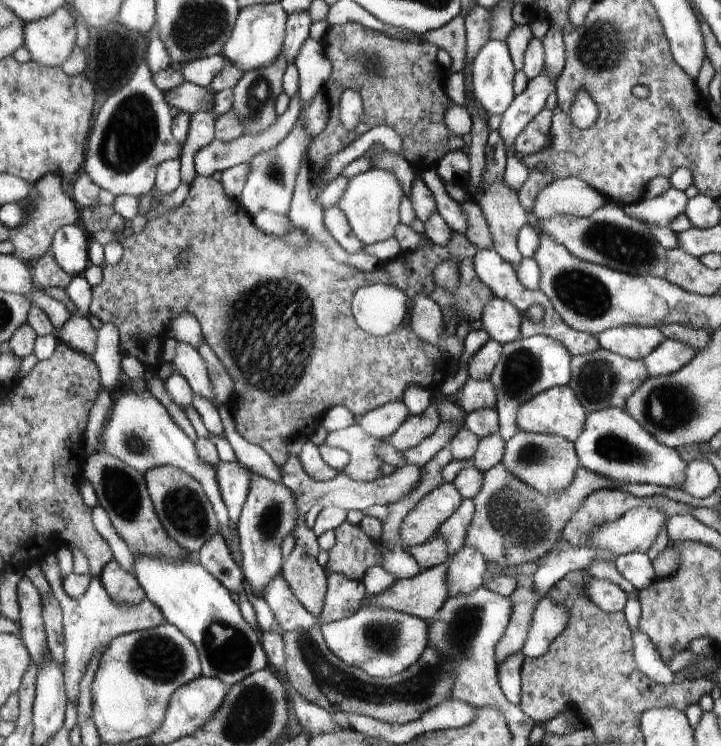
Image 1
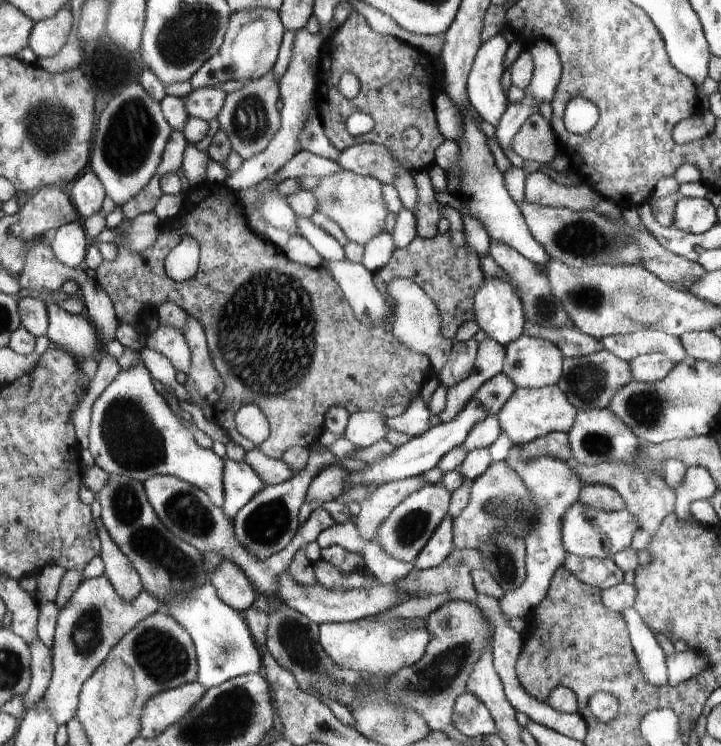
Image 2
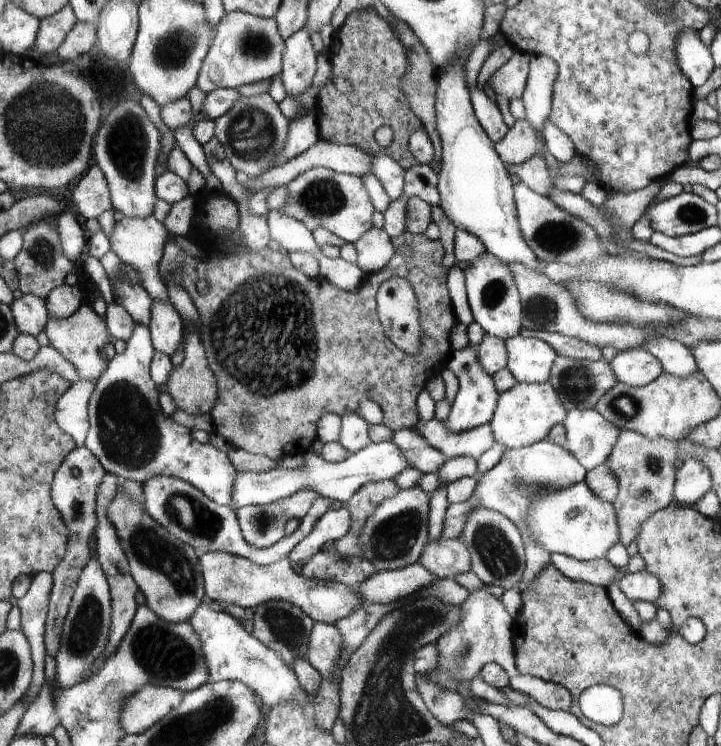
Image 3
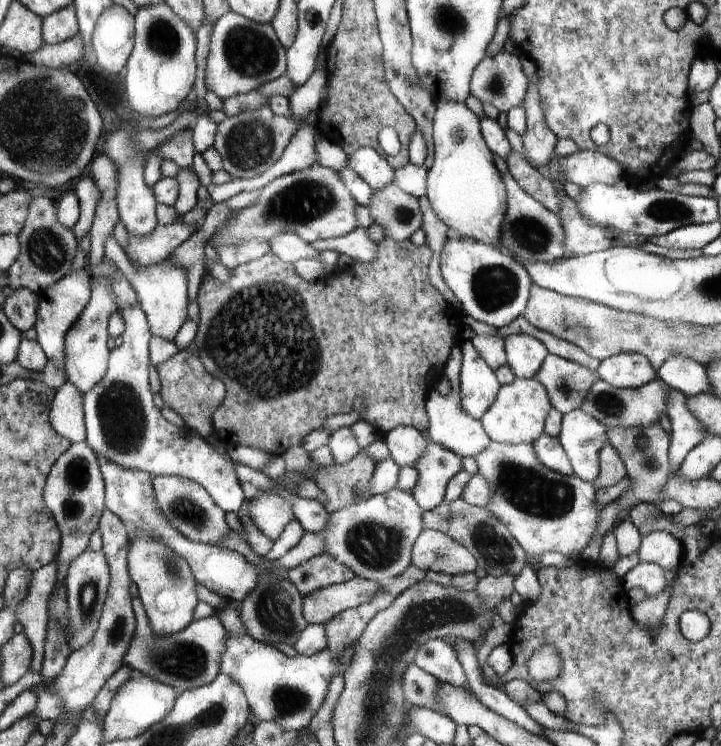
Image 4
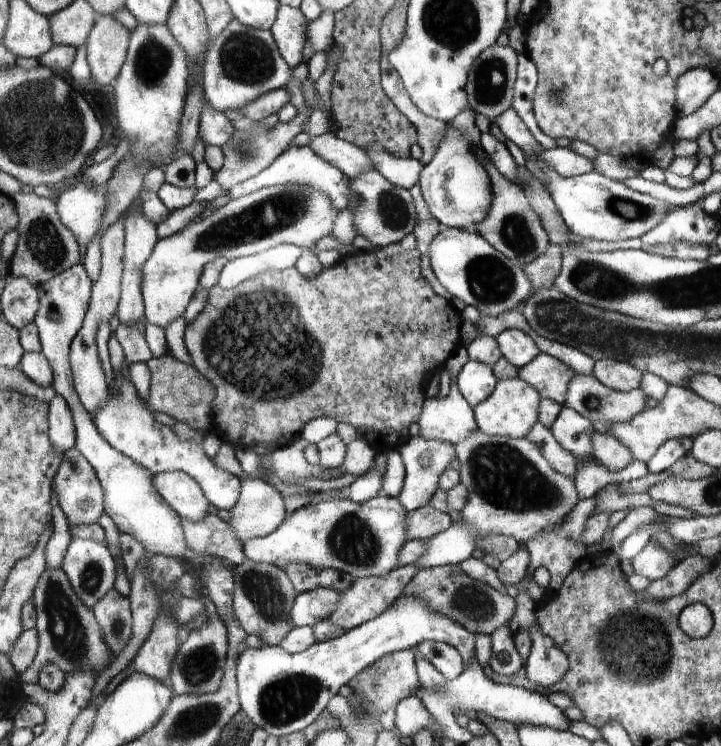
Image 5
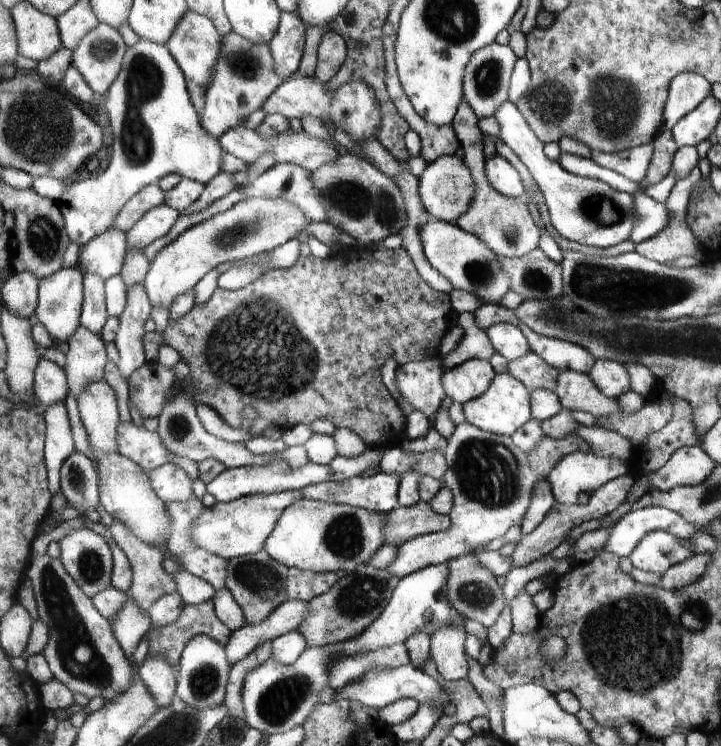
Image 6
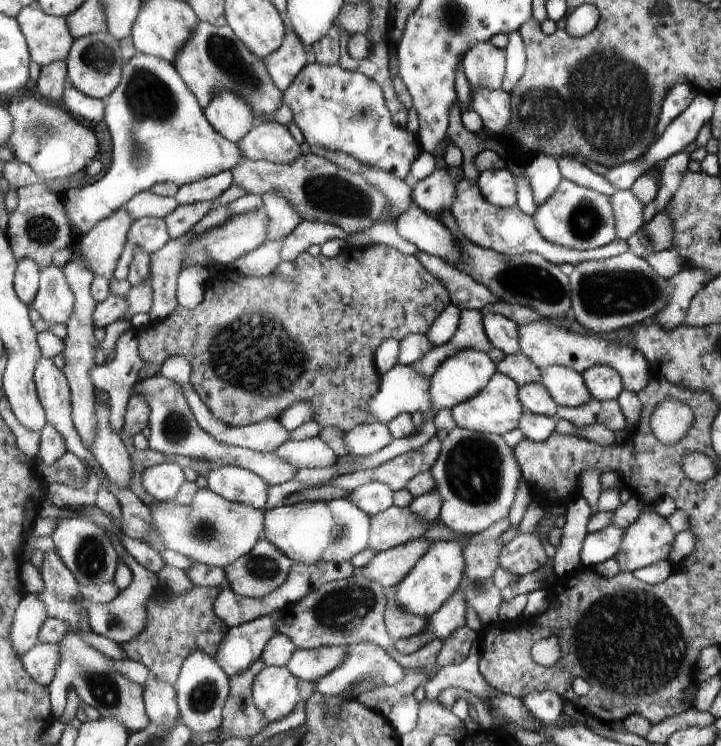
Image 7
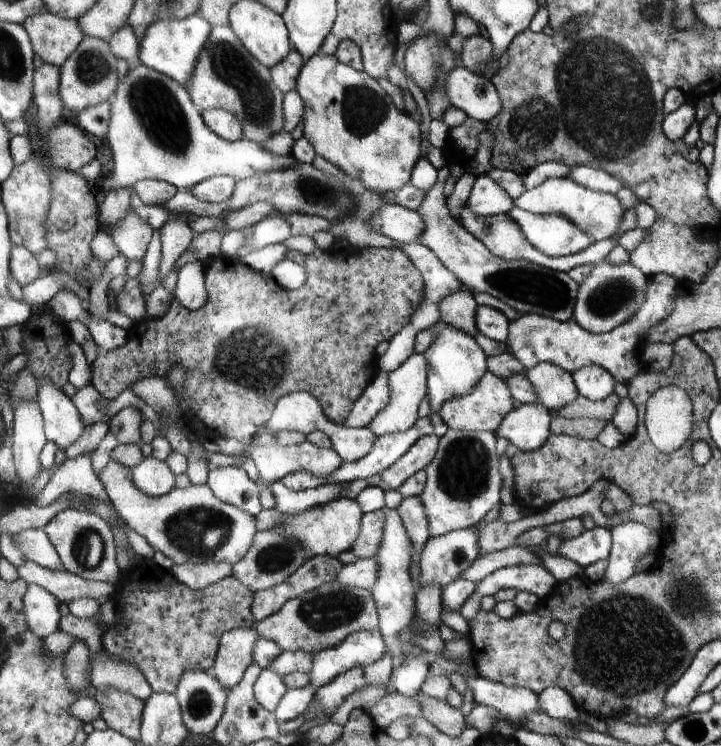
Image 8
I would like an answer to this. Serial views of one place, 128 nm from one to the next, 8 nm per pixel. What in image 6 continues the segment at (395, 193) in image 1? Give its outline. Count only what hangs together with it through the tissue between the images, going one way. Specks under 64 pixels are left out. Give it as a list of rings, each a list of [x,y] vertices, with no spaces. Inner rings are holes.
[[[247,194],[244,200],[237,202],[231,209],[192,225],[156,255],[145,282],[153,306],[171,310],[181,295],[192,291],[198,281],[221,262],[240,261],[268,253],[298,236],[308,223],[304,211],[288,199]]]

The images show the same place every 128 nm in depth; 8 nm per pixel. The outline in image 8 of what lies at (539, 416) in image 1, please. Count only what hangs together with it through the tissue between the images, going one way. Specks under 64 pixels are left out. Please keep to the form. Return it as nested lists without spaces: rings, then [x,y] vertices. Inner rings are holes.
[[[486,371],[482,375],[479,384],[475,386],[475,389],[470,394],[446,401],[440,407],[438,414],[449,429],[490,431],[496,434],[505,418],[507,418],[507,414],[515,407],[516,403],[505,379],[501,379],[498,375]]]

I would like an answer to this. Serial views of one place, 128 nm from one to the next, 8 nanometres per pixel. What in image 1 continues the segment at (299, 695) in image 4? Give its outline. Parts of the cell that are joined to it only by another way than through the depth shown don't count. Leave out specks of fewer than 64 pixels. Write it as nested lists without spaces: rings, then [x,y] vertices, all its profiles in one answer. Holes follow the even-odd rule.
[[[140,554],[137,556],[136,577],[147,591],[147,596],[160,606],[166,619],[182,631],[198,648],[202,677],[218,678],[224,684],[232,685],[241,682],[244,677],[249,677],[250,674],[258,672],[260,669],[269,667],[267,654],[264,654],[259,639],[261,636],[259,631],[244,620],[234,596],[214,575],[210,574],[207,568],[198,562],[197,555],[189,554],[188,558],[182,558],[176,566],[176,562],[172,562],[172,560]]]

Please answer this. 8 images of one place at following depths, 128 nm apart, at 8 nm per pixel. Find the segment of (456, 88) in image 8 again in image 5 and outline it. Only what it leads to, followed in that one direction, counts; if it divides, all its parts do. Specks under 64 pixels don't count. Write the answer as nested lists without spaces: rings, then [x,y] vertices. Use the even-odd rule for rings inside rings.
[[[524,153],[526,159],[534,159],[549,176],[546,185],[556,208],[562,216],[570,234],[592,240],[616,242],[627,238],[640,238],[645,232],[660,224],[677,206],[666,201],[636,192],[625,186],[622,181],[613,181],[596,171],[572,178],[562,178],[542,159]]]

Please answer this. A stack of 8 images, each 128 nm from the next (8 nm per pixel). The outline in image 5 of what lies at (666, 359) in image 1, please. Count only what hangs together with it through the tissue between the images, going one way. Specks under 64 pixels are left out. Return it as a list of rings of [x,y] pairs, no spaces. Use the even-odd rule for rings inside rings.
[[[614,359],[595,361],[593,375],[604,386],[624,392],[640,388],[641,379],[644,378],[644,372],[637,369],[631,362]]]

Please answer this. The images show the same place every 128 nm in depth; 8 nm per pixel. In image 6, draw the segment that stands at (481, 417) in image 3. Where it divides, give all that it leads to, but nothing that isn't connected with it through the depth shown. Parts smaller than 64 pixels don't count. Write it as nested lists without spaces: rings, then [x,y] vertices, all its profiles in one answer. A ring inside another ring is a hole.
[[[473,358],[445,369],[442,384],[453,402],[467,403],[482,396],[494,378],[495,370],[489,361]]]

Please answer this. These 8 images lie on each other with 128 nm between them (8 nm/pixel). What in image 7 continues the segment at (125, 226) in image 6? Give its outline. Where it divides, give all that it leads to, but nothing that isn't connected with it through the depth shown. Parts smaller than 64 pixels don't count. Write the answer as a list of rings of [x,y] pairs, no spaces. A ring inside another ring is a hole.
[[[146,191],[137,194],[126,208],[137,221],[144,217],[166,218],[176,210],[177,206],[176,197],[165,197],[154,191]]]

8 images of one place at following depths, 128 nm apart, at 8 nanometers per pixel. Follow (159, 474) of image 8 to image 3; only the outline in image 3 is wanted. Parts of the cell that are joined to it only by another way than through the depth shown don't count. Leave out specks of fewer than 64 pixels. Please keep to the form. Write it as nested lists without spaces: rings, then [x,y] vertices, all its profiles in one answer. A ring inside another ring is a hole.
[[[165,475],[156,476],[144,483],[144,491],[146,492],[144,500],[146,510],[162,526],[172,532],[172,535],[175,535],[180,542],[188,544],[196,552],[230,552],[230,554],[248,558],[251,562],[261,566],[287,558],[288,554],[291,554],[292,550],[295,549],[296,544],[312,532],[316,522],[326,514],[330,504],[332,504],[332,500],[319,495],[293,534],[278,540],[276,544],[272,544],[269,548],[260,549],[251,546],[243,538],[242,528],[239,527],[238,512],[234,511],[233,508],[228,508],[228,506],[220,506],[218,503],[212,502],[206,494],[191,486],[190,483],[184,482],[183,479]]]

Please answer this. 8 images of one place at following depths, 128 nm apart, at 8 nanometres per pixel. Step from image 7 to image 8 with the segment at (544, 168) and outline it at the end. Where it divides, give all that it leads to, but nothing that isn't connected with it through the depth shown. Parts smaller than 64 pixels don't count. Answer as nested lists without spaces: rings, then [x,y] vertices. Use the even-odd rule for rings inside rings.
[[[568,177],[546,179],[541,182],[541,185],[528,189],[513,201],[518,208],[534,214],[563,214],[573,220],[583,231],[590,233],[596,241],[610,238],[619,232],[625,211],[616,195],[583,187]]]

